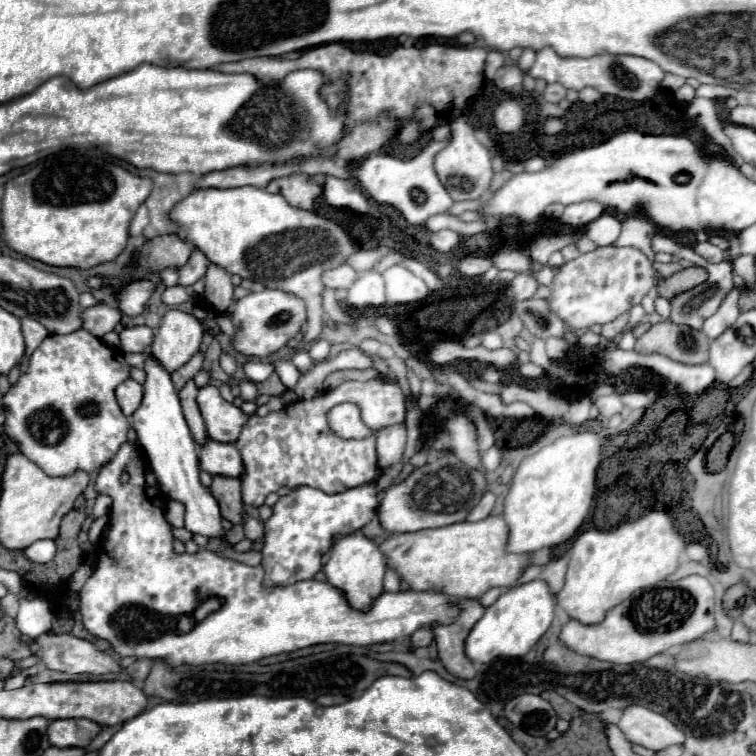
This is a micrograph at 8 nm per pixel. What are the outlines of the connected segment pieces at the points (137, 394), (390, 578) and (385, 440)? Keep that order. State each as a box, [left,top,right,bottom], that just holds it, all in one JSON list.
[[116,378,142,416],[384,566,400,592],[376,424,406,474]]

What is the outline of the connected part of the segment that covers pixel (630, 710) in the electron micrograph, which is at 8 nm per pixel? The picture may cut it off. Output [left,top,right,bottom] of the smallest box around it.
[618,706,684,752]

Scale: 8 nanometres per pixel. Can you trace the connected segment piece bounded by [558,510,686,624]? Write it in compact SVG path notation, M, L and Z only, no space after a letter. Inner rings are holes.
M648 512L644 518L611 530L592 528L580 534L570 548L566 584L558 592L558 606L582 624L600 622L610 608L630 598L640 588L650 588L680 566L686 540L678 534L666 512Z

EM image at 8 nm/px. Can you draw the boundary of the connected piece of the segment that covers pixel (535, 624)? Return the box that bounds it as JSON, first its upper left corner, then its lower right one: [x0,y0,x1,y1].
[466,580,556,662]

